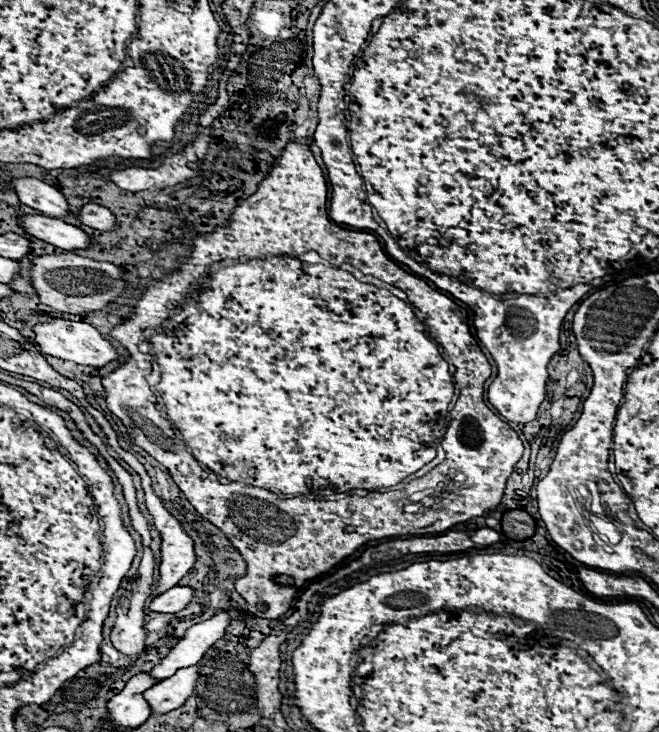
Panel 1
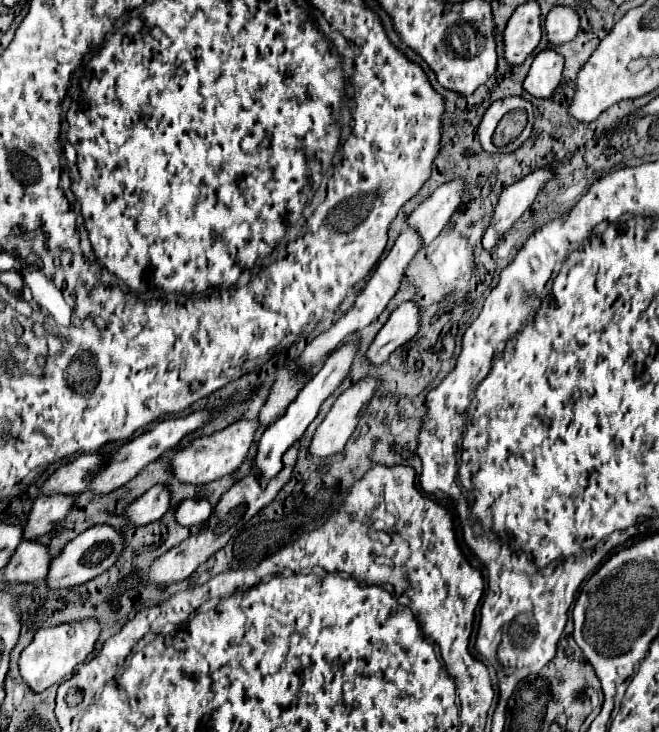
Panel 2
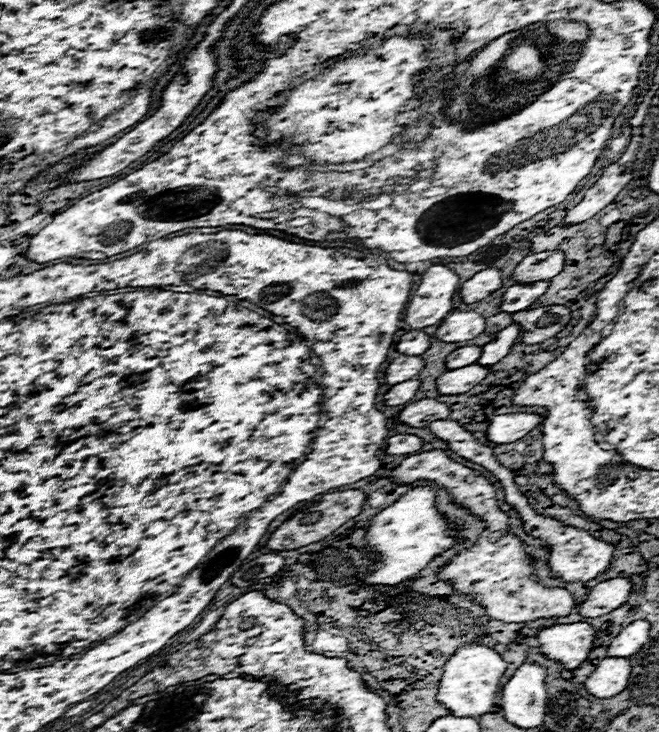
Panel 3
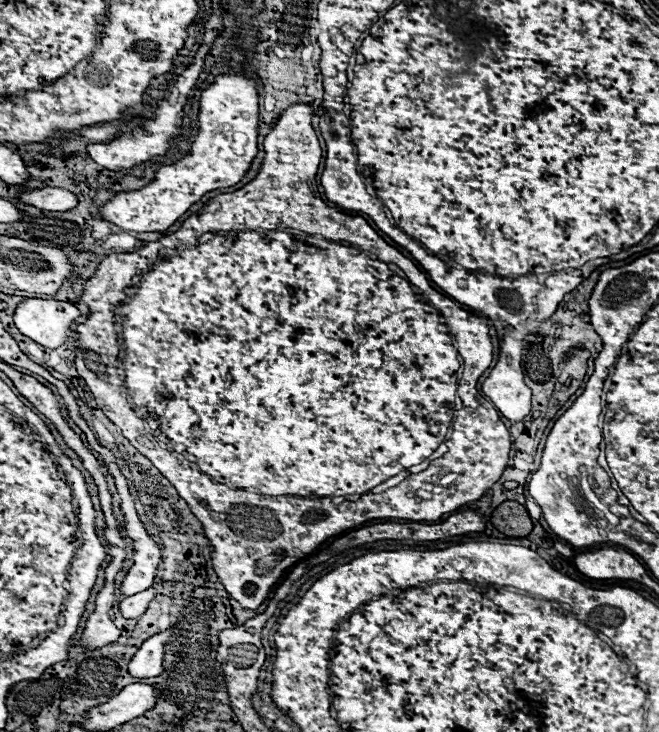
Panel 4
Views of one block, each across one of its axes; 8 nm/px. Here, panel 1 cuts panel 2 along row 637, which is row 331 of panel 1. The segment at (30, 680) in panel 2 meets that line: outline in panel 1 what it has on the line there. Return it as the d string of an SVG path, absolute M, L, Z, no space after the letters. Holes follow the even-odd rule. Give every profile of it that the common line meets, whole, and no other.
M52 318L48 324L36 324L34 334L36 334L36 344L42 348L42 352L60 360L68 360L68 362L76 362L76 364L92 366L92 368L102 368L114 360L120 360L114 346L108 340L104 340L104 336L94 326L86 322Z

